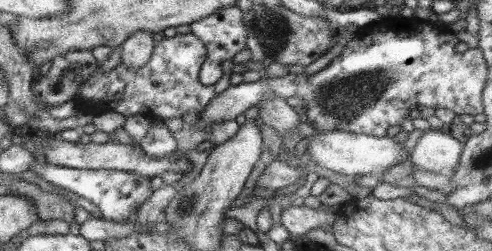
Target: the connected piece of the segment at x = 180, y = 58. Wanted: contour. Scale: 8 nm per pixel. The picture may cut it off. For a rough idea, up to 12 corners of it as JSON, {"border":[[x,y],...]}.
{"border":[[192,33],[153,42],[148,61],[90,73],[78,109],[182,117],[228,86],[202,85],[204,43]]}

